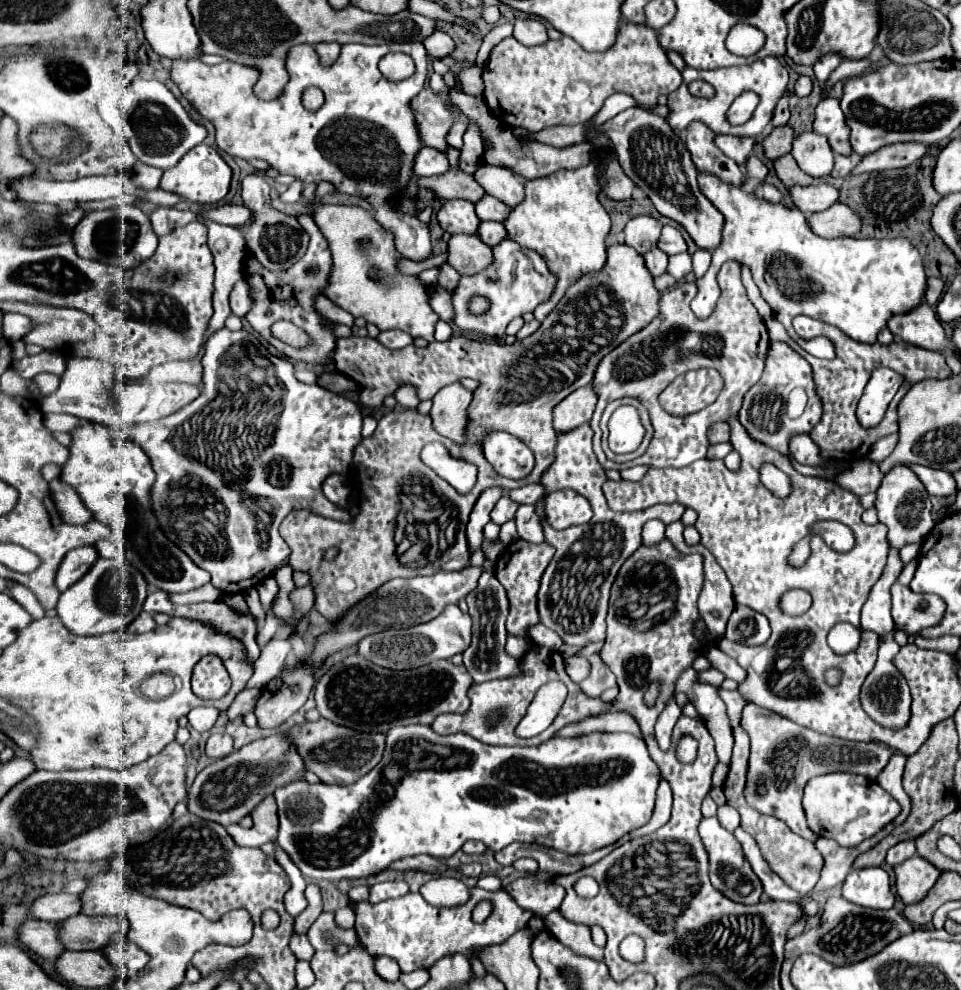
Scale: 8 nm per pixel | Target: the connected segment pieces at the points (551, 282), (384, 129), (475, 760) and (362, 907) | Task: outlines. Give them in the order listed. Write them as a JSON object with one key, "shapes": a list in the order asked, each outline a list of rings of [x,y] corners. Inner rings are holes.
{"shapes":[[[[508,236],[500,246],[492,248],[494,260],[488,270],[482,270],[480,274],[474,276],[464,276],[460,278],[458,288],[452,294],[452,308],[454,308],[454,318],[452,322],[462,328],[462,330],[474,330],[490,338],[502,338],[508,322],[516,316],[522,316],[526,312],[534,312],[536,306],[542,302],[548,302],[552,296],[552,290],[556,288],[556,274],[552,274],[546,266],[546,262],[532,250],[522,252],[522,248],[512,242]],[[472,296],[486,296],[492,302],[492,308],[484,316],[470,316],[468,314],[468,300]]],[[[398,42],[398,44],[384,44],[384,46],[344,44],[340,58],[330,68],[322,68],[318,64],[318,56],[316,56],[312,46],[300,44],[300,46],[294,46],[286,58],[286,68],[290,70],[288,88],[284,90],[284,94],[278,100],[272,100],[272,102],[260,100],[252,94],[252,86],[256,82],[258,72],[250,66],[240,66],[236,62],[226,60],[222,64],[208,66],[208,64],[202,64],[198,58],[192,58],[192,60],[176,58],[176,60],[172,60],[170,74],[172,74],[172,80],[176,82],[176,86],[180,88],[182,96],[204,118],[208,118],[212,124],[216,124],[216,144],[220,150],[224,150],[226,154],[230,154],[234,158],[242,158],[242,160],[260,158],[260,160],[268,162],[270,168],[274,168],[276,172],[292,174],[296,178],[300,178],[302,182],[316,182],[318,184],[318,182],[326,180],[326,182],[332,182],[336,186],[336,190],[340,190],[344,194],[364,196],[374,206],[376,220],[382,226],[386,226],[386,230],[390,234],[394,234],[396,250],[408,260],[422,262],[422,260],[430,258],[432,254],[428,226],[424,226],[416,216],[390,210],[388,198],[392,198],[396,194],[396,188],[390,186],[390,180],[410,180],[412,160],[422,146],[418,132],[416,132],[412,110],[408,108],[408,102],[424,88],[426,64],[428,64],[426,50],[420,42]],[[388,52],[408,54],[416,64],[416,72],[410,78],[400,80],[400,82],[388,80],[378,70],[380,58]],[[308,84],[318,86],[326,96],[324,106],[316,112],[306,110],[300,102],[302,92]]],[[[412,724],[412,726],[398,726],[392,728],[386,736],[386,752],[384,758],[376,768],[372,768],[366,776],[362,776],[356,784],[350,786],[330,786],[330,784],[308,784],[306,780],[300,782],[290,782],[288,786],[282,786],[274,792],[274,798],[278,802],[278,818],[280,818],[280,828],[278,828],[278,844],[280,848],[290,856],[290,860],[300,868],[300,872],[314,882],[320,880],[330,880],[338,882],[342,878],[348,880],[358,880],[366,878],[372,874],[378,874],[386,870],[386,866],[394,860],[400,860],[404,856],[414,856],[414,854],[430,854],[434,858],[450,858],[454,852],[462,848],[466,840],[480,840],[484,842],[492,852],[502,850],[504,846],[512,842],[524,842],[524,844],[542,844],[548,848],[556,848],[566,854],[586,854],[594,852],[602,846],[614,844],[620,836],[644,826],[654,808],[654,794],[660,784],[660,770],[654,764],[654,760],[648,754],[648,748],[644,740],[632,736],[632,734],[590,734],[590,736],[580,736],[580,738],[552,738],[536,748],[508,748],[508,746],[486,746],[480,744],[474,738],[468,738],[466,734],[452,734],[452,736],[440,736],[436,734],[430,726],[422,724]],[[308,800],[318,802],[316,808]]],[[[480,888],[470,890],[470,900],[456,908],[438,908],[428,904],[418,892],[408,892],[402,898],[396,900],[384,900],[380,904],[368,904],[360,902],[356,912],[356,932],[360,938],[360,944],[374,956],[390,956],[394,958],[402,972],[412,972],[420,968],[430,968],[438,958],[448,954],[468,954],[472,956],[472,948],[480,946],[492,946],[500,944],[506,938],[510,938],[516,930],[524,928],[528,920],[534,916],[534,912],[520,908],[510,894],[504,890],[498,892],[486,892]],[[482,900],[488,900],[492,904],[492,914],[482,924],[474,924],[470,914],[474,906]]]]}

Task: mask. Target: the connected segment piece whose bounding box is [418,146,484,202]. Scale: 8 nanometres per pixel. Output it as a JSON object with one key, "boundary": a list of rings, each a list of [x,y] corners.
{"boundary":[[[452,146],[448,147],[447,158],[452,170],[442,176],[422,177],[418,179],[420,188],[434,190],[440,198],[462,198],[470,202],[478,202],[484,196],[484,188],[474,180],[474,176],[460,172],[460,152]]]}

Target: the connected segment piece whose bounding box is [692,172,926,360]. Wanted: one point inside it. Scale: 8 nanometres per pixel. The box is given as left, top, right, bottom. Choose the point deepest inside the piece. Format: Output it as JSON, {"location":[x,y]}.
{"location":[856,284]}

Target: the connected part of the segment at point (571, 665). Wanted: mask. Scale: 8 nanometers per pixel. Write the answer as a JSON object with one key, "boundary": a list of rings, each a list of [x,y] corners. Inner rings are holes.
{"boundary":[[[572,656],[572,658],[566,660],[566,674],[568,674],[574,682],[584,680],[584,678],[588,676],[588,670],[590,670],[590,664],[588,664],[586,660],[582,660],[582,658]]]}

